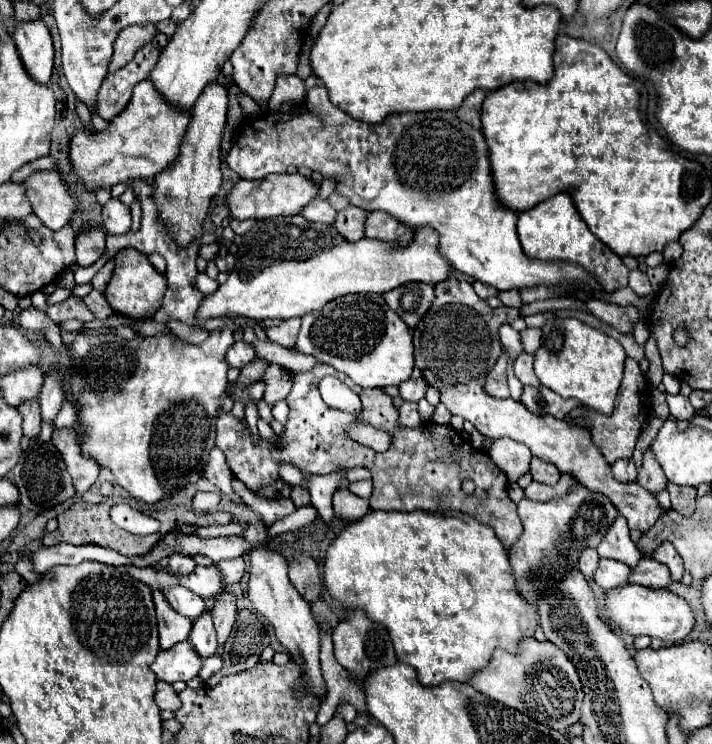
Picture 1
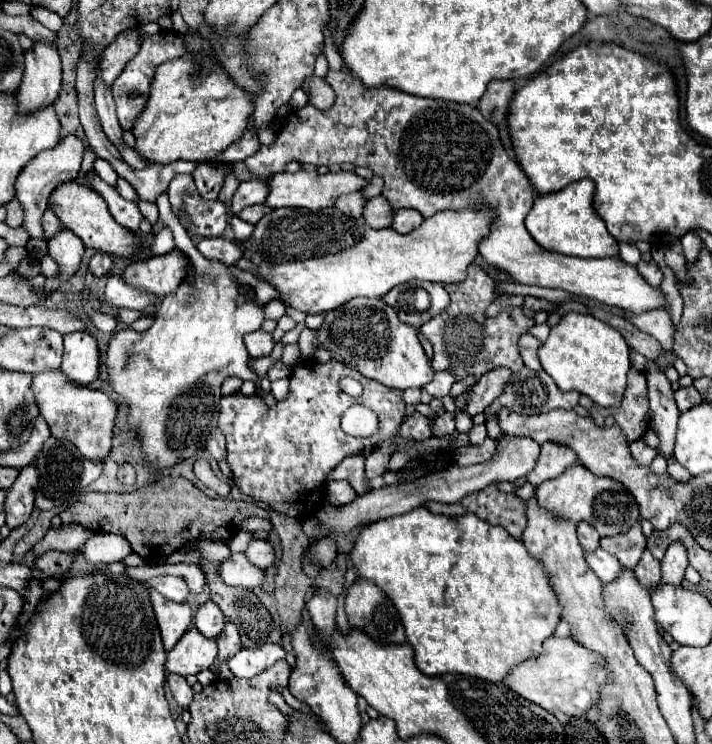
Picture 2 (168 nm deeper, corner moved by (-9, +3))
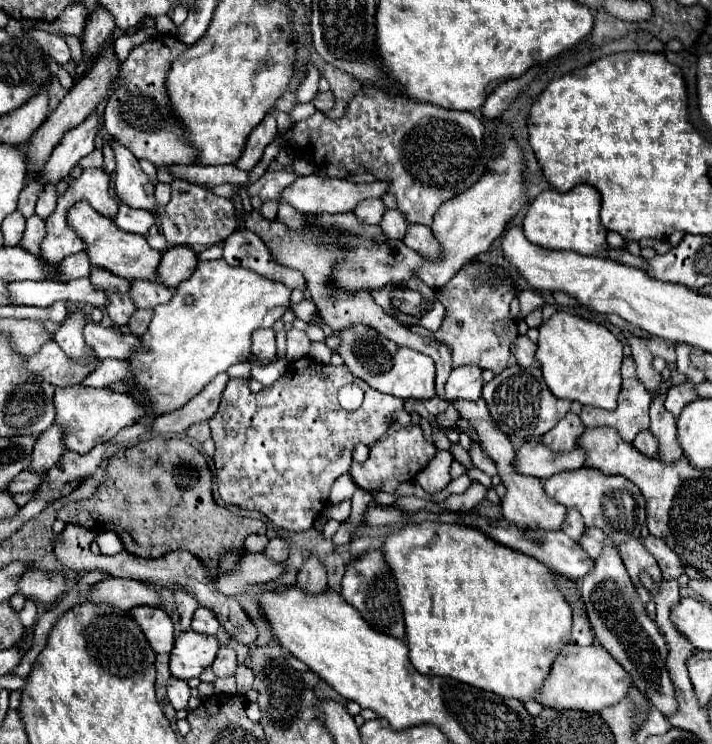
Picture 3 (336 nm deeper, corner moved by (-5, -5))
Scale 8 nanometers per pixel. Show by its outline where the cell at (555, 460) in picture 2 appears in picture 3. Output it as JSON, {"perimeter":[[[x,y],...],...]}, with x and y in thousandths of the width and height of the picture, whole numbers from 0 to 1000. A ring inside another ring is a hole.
{"perimeter":[[[795,555],[784,571],[778,571],[778,577],[772,577],[772,582],[767,582],[761,587],[761,595],[767,601],[772,601],[775,606],[801,606],[809,601],[815,585],[820,582],[820,569],[815,566],[812,558],[806,555]]]}

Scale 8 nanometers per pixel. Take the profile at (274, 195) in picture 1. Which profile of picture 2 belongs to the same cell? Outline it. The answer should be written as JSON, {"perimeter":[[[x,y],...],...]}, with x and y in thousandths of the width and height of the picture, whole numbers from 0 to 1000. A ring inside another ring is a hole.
{"perimeter":[[[419,230],[419,233],[388,233],[382,235],[376,243],[376,265],[374,265],[374,276],[382,281],[390,278],[430,278],[435,284],[447,284],[452,278],[466,278],[472,265],[483,262],[483,259],[494,259],[494,257],[506,257],[517,243],[503,238],[500,233],[489,233],[489,230],[478,230],[478,233],[433,233],[433,230]]]}

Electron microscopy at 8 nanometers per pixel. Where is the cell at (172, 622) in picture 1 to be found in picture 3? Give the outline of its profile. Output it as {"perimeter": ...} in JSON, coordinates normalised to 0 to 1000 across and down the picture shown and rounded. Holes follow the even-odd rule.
{"perimeter":[[[197,813],[183,819],[183,829],[205,853],[216,878],[239,878],[244,867],[244,835],[225,816]]]}

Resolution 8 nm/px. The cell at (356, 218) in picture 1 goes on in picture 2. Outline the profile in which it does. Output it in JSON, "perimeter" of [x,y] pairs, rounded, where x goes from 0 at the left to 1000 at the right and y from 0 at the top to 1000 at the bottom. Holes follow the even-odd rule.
{"perimeter":[[[531,262],[531,265],[522,265],[514,270],[511,276],[511,297],[514,302],[520,302],[522,308],[539,308],[539,305],[548,305],[548,292],[551,292],[551,278],[545,276],[545,270]]]}

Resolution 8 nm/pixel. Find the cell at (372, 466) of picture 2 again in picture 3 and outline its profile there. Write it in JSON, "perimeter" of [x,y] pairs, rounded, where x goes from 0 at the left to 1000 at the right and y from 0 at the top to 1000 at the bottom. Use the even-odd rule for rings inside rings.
{"perimeter":[[[576,571],[576,574],[565,574],[548,585],[542,585],[539,590],[528,593],[520,603],[520,614],[514,622],[497,622],[492,630],[492,638],[497,644],[497,649],[511,657],[511,660],[556,660],[556,655],[562,649],[579,647],[598,625],[601,620],[612,612],[612,601],[610,595],[596,590],[596,582],[590,577],[590,571]]]}

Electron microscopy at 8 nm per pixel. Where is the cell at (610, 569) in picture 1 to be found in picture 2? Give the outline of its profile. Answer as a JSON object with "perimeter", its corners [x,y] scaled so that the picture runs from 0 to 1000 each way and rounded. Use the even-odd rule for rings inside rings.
{"perimeter":[[[840,738],[840,743],[823,743],[823,754],[826,754],[829,765],[834,765],[840,778],[851,786],[865,781],[871,776],[871,770],[876,767],[874,757],[862,746],[851,743],[848,738]]]}

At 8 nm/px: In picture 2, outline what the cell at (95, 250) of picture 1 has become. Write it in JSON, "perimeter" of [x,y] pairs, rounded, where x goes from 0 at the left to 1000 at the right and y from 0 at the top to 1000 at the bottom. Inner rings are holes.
{"perimeter":[[[135,340],[135,343],[126,348],[124,359],[126,359],[126,364],[129,364],[135,372],[143,372],[143,370],[149,370],[152,362],[157,359],[157,348],[154,348],[154,343],[149,343],[149,340]]]}

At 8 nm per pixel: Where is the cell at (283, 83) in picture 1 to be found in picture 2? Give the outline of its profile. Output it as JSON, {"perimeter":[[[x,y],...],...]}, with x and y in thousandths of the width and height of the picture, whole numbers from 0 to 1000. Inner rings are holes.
{"perimeter":[[[430,103],[424,112],[424,120],[430,122],[433,136],[447,147],[461,147],[469,138],[469,122],[449,103],[447,103],[447,109],[444,109],[444,103]]]}

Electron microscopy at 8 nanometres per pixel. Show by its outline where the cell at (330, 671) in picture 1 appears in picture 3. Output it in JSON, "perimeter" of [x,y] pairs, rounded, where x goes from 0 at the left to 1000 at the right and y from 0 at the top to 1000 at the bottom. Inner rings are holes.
{"perimeter":[[[433,746],[419,767],[419,786],[433,797],[452,797],[458,786],[458,762],[447,746]]]}

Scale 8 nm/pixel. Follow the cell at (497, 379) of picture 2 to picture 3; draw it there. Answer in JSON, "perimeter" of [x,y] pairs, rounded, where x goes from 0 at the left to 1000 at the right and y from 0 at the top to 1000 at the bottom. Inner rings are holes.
{"perimeter":[[[632,544],[624,555],[618,555],[618,558],[612,558],[612,569],[615,569],[615,574],[638,574],[640,571],[640,566],[643,566],[643,552]]]}

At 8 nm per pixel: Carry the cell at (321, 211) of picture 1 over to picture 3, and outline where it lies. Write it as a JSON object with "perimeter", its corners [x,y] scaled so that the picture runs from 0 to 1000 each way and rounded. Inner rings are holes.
{"perimeter":[[[514,267],[503,281],[497,281],[497,289],[514,300],[534,300],[542,286],[542,276],[534,267]]]}

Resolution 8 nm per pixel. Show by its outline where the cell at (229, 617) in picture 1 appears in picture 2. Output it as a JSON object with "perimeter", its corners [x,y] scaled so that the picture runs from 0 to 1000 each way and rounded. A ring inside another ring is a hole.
{"perimeter":[[[320,835],[312,845],[312,851],[306,853],[303,864],[306,864],[306,886],[317,886],[317,883],[326,883],[329,878],[334,878],[334,872],[340,867],[337,867],[337,853],[334,853],[331,840]]]}

